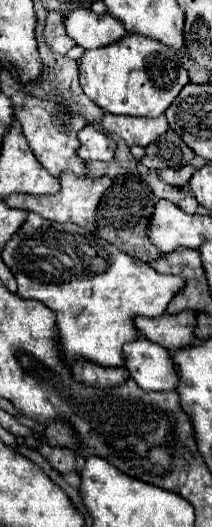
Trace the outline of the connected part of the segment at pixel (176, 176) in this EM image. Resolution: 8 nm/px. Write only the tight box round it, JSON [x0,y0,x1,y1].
[159,166,195,186]

